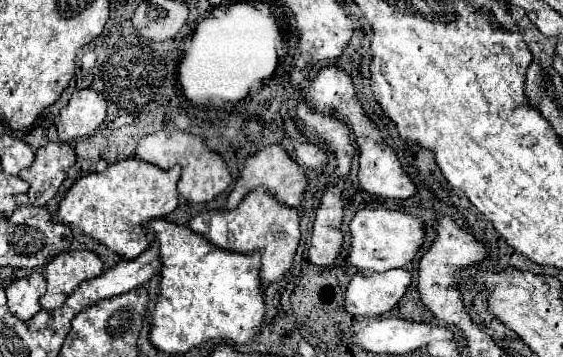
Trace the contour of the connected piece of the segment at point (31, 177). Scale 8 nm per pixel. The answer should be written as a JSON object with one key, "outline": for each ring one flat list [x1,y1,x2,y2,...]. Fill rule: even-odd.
{"outline":[[48,143,36,151,32,167,18,173,20,179,30,183,28,199,32,205,46,205,62,185,68,169,74,165,76,155,66,143]]}

